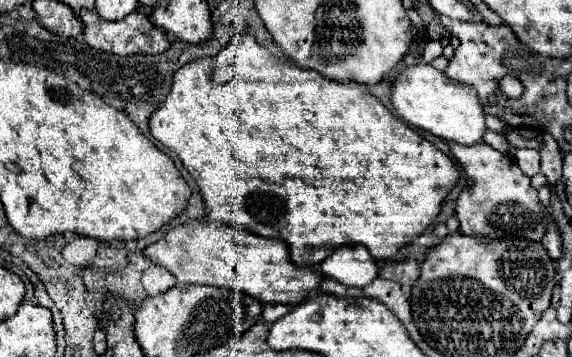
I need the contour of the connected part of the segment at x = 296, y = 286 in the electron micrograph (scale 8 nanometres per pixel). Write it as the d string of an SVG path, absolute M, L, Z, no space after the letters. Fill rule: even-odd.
M188 220L184 224L178 224L168 230L156 244L144 248L144 256L150 258L154 264L160 264L168 268L178 284L210 284L230 290L246 292L260 302L268 304L298 304L302 298L320 286L322 274L316 274L312 268L296 268L288 260L288 246L282 240L268 240L264 236L254 236L248 230L240 230L234 226L220 226L220 224L208 224L204 220Z

